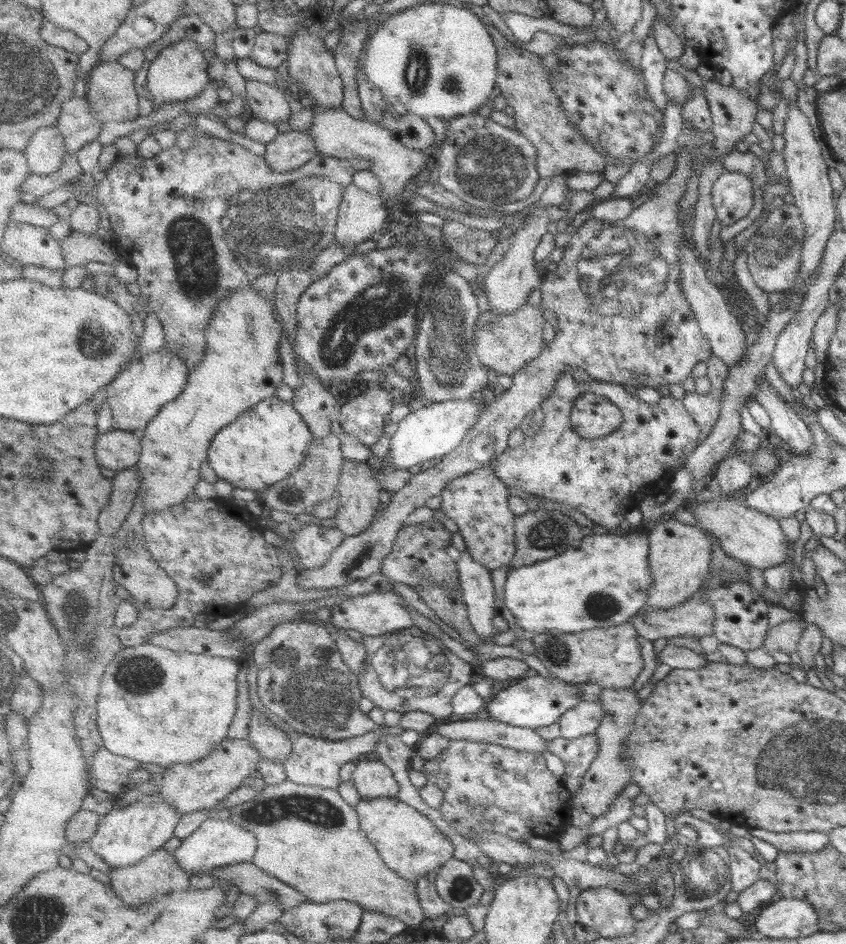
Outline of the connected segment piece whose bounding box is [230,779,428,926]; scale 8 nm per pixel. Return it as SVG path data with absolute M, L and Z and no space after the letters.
M288 779L282 784L270 784L263 791L255 800L232 808L230 816L259 838L259 851L254 864L297 888L315 903L350 900L367 910L395 916L409 926L424 925L428 916L420 900L418 884L403 877L384 860L379 848L363 831L357 808L343 798L339 789L298 784Z

